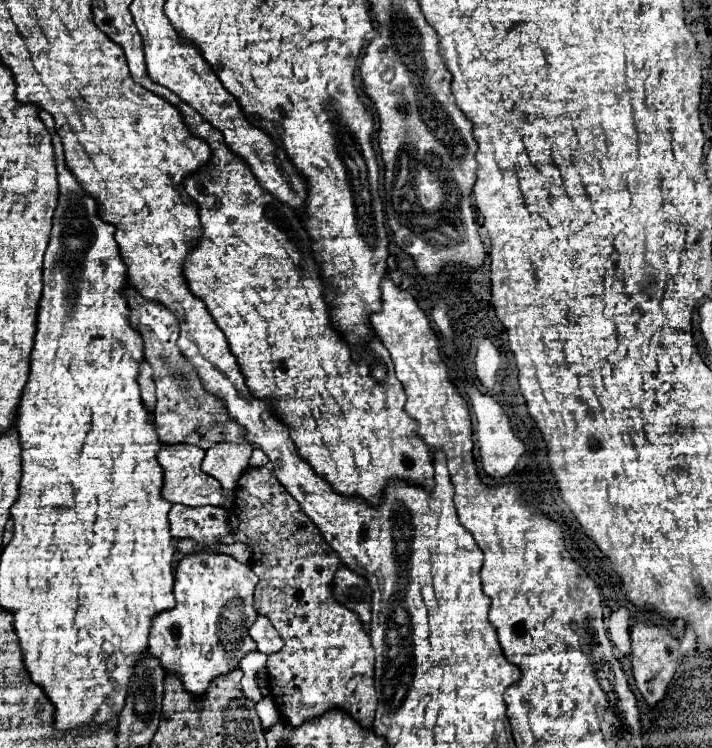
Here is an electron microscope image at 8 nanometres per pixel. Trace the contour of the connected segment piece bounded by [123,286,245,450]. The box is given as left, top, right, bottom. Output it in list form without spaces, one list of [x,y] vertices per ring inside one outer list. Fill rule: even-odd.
[[[131,286],[125,288],[125,298],[131,308],[131,324],[145,342],[145,360],[153,368],[153,380],[157,386],[157,404],[155,404],[155,422],[159,426],[159,440],[163,444],[193,444],[203,450],[211,448],[217,442],[245,442],[245,432],[223,412],[223,404],[215,400],[209,392],[203,392],[195,370],[185,364],[179,356],[175,344],[179,336],[177,318],[157,302],[145,300]]]

